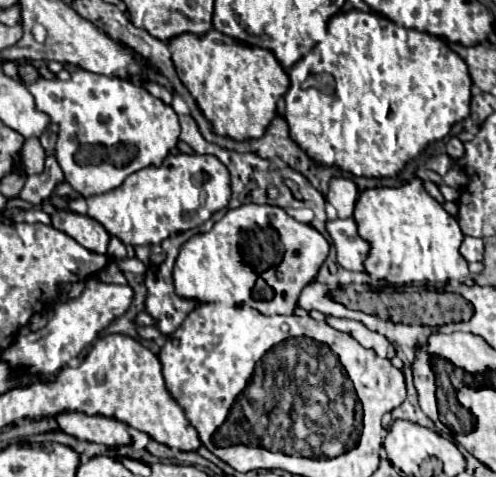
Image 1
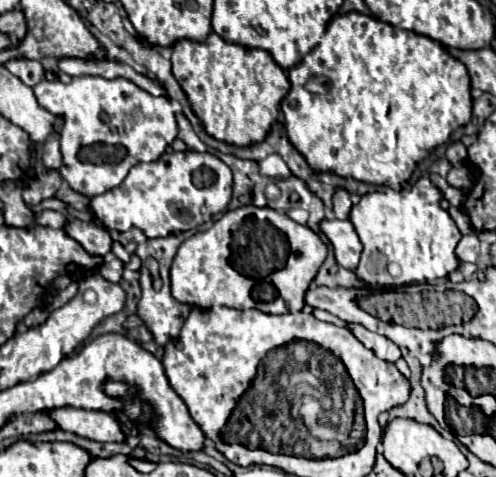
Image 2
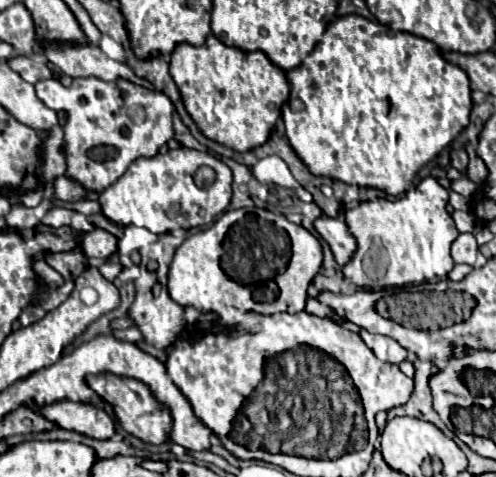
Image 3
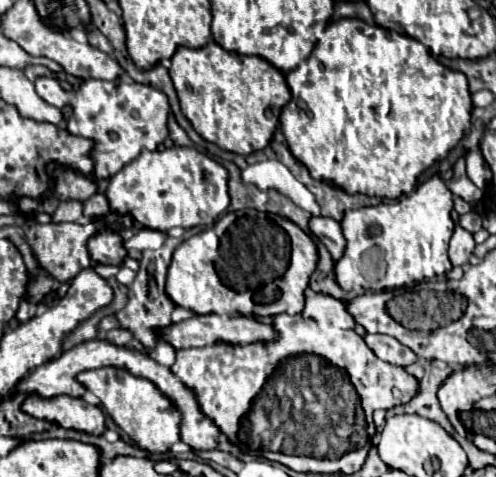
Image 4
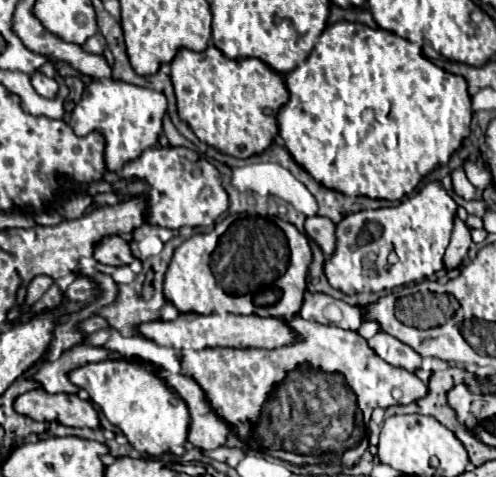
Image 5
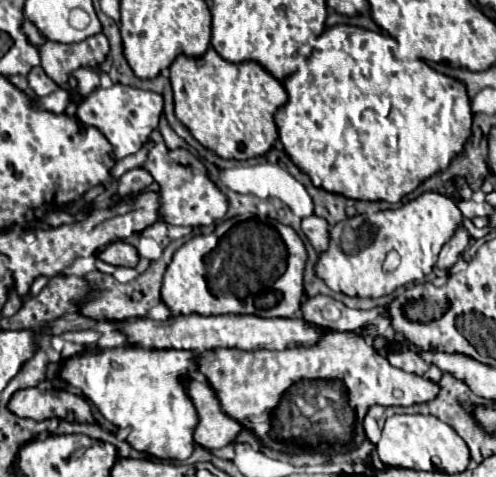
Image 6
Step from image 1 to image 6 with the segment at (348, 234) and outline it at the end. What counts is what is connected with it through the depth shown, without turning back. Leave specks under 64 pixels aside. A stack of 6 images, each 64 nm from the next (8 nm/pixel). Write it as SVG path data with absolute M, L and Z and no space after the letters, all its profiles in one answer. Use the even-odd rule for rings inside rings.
M308 216L302 220L302 232L310 240L316 252L324 252L328 248L328 222L320 220L320 216Z

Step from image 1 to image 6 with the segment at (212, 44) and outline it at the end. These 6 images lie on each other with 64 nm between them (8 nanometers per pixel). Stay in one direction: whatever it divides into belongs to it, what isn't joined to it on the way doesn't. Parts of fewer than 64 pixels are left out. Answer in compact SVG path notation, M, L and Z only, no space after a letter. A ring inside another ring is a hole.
M212 48L202 58L178 56L170 66L170 82L174 90L174 112L176 118L192 132L192 136L216 156L226 160L248 160L264 156L278 138L278 128L274 124L274 114L280 106L286 104L288 94L282 84L268 74L256 62L232 64L220 58Z

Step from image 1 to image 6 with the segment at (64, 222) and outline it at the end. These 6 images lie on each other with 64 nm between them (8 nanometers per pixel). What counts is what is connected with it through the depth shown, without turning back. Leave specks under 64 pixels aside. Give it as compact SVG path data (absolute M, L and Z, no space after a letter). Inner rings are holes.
M120 240L108 244L108 248L98 254L98 258L112 266L128 266L128 268L134 268L140 260L138 250L126 242L120 242Z

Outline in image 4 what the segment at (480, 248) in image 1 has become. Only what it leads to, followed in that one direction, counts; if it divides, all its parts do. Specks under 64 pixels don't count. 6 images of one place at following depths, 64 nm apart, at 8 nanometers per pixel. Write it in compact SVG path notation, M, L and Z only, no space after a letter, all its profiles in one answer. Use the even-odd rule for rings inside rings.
M453 209L451 218L456 224L452 240L450 240L450 250L448 250L448 258L452 262L452 266L464 266L470 262L472 258L472 250L474 250L474 238L468 230L464 230L459 223L459 214Z

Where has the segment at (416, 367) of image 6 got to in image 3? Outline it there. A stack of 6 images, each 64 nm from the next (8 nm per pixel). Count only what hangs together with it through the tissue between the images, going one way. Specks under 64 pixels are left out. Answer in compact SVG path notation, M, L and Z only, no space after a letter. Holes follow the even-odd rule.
M366 330L360 332L364 344L384 362L390 362L390 364L400 364L404 360L408 360L408 352L396 344L396 340L388 338L388 336L380 336L380 334L370 334Z

